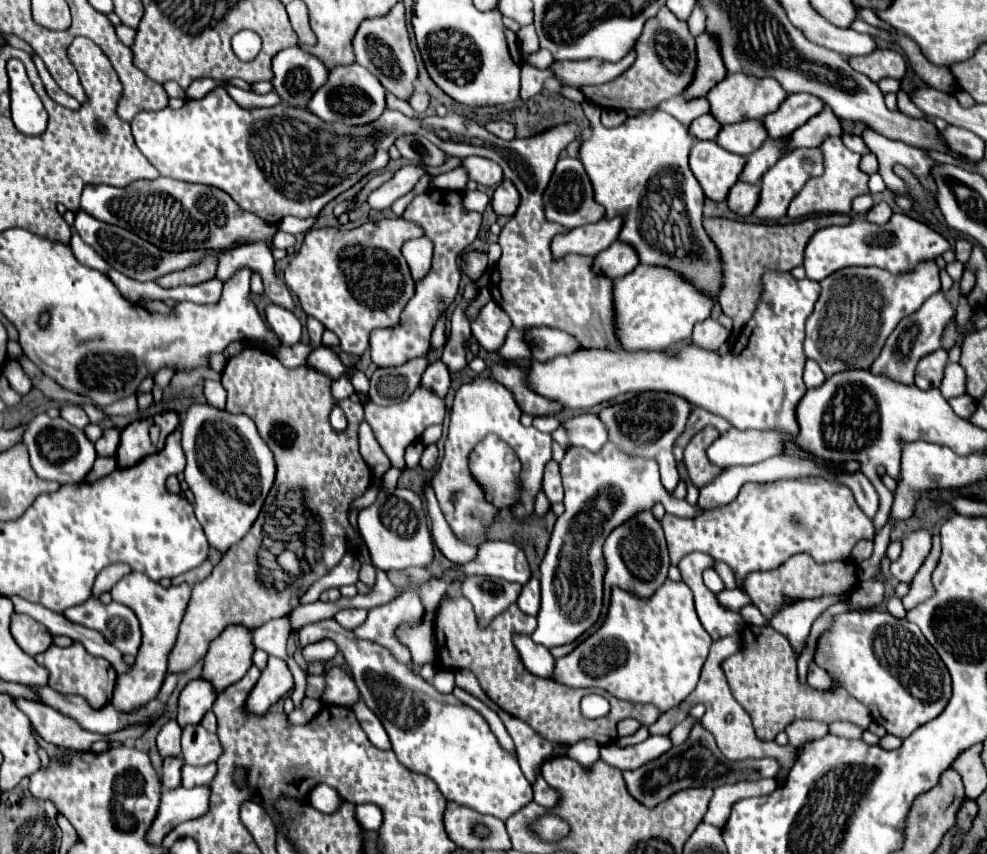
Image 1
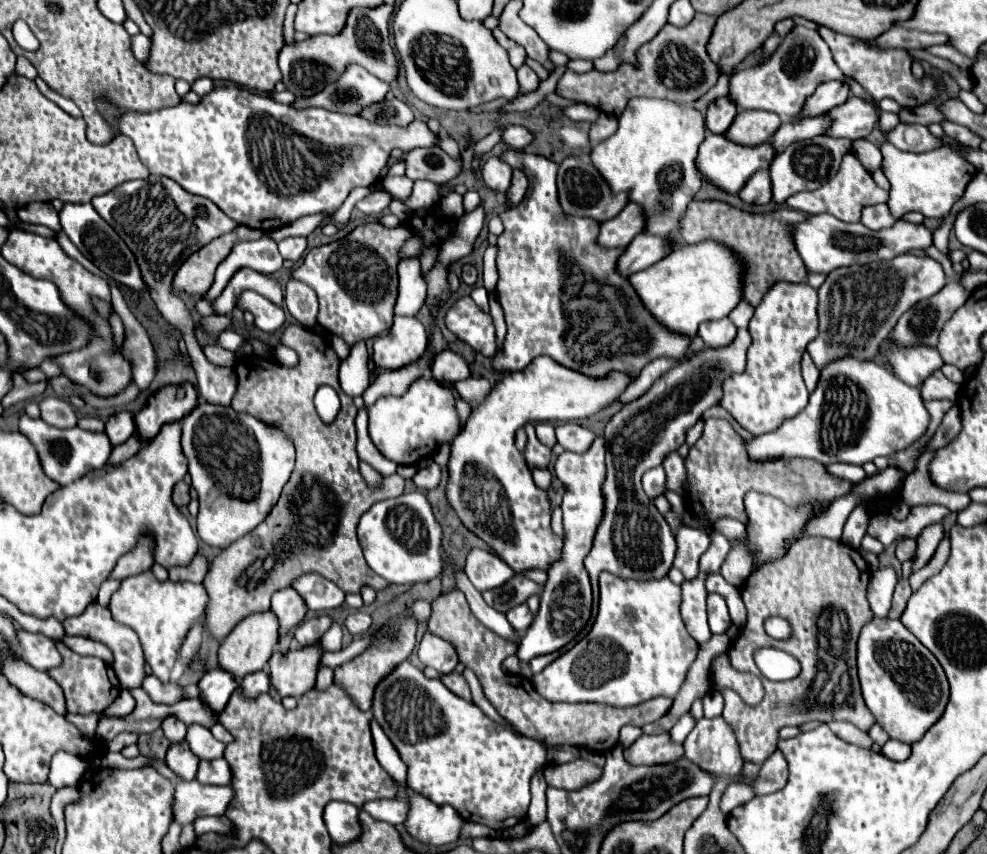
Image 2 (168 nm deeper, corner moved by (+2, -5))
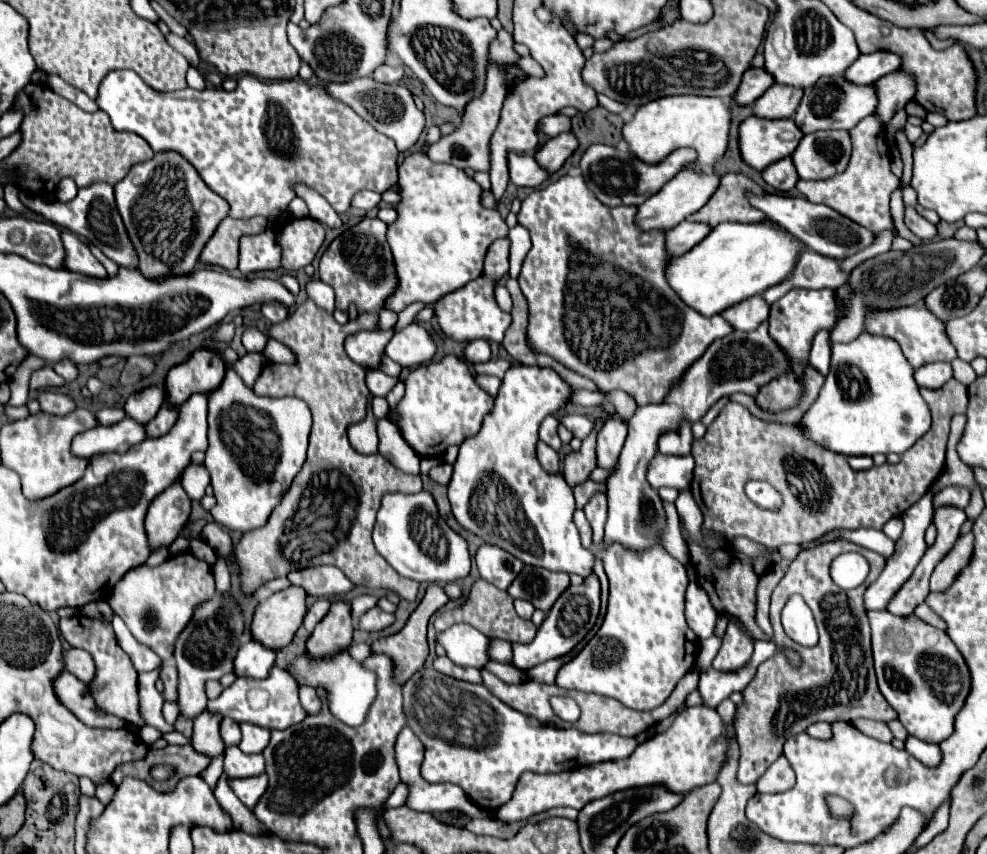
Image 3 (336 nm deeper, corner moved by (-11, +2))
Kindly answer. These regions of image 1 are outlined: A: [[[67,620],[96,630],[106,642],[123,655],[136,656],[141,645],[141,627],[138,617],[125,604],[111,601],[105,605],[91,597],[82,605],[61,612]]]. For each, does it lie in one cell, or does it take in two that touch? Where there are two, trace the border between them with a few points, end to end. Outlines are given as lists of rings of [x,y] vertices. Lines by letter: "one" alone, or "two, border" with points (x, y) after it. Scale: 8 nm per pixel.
A: one

